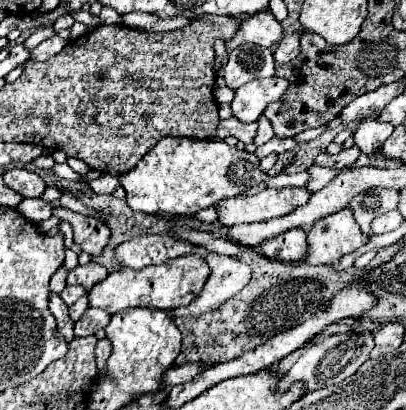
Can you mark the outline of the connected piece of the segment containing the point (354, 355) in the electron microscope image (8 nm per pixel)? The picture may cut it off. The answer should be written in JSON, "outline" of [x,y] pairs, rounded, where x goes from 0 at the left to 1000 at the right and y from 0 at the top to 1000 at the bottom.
{"outline":[[[906,810],[808,820],[808,824],[798,824],[793,834],[773,839],[764,854],[754,854],[754,859],[729,878],[729,888],[714,898],[714,907],[690,922],[680,951],[685,951],[685,956],[704,956],[724,932],[744,932],[744,937],[749,937],[749,951],[759,951],[759,956],[788,951],[788,946],[798,946],[798,941],[833,937],[833,932],[852,927],[857,917],[867,917],[867,912],[906,878],[916,849],[921,849],[921,824],[916,824],[916,815],[906,815]]]}

